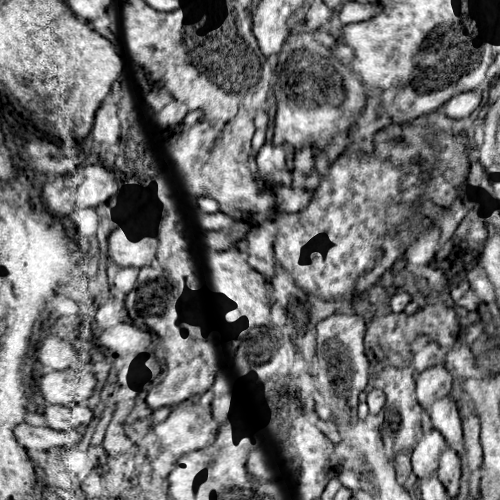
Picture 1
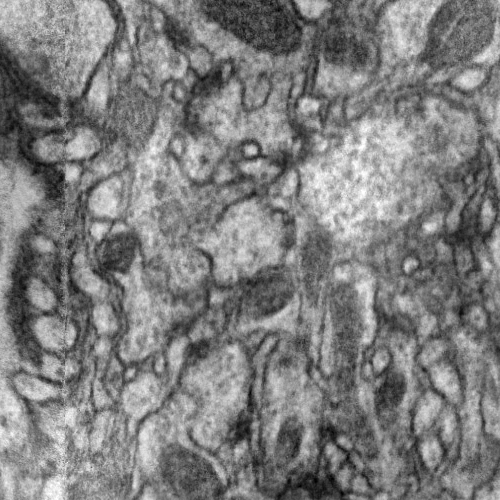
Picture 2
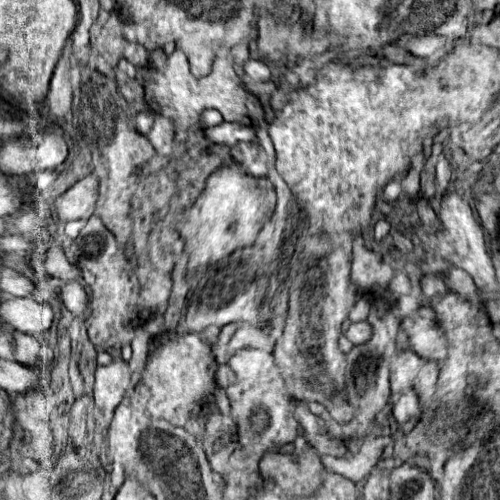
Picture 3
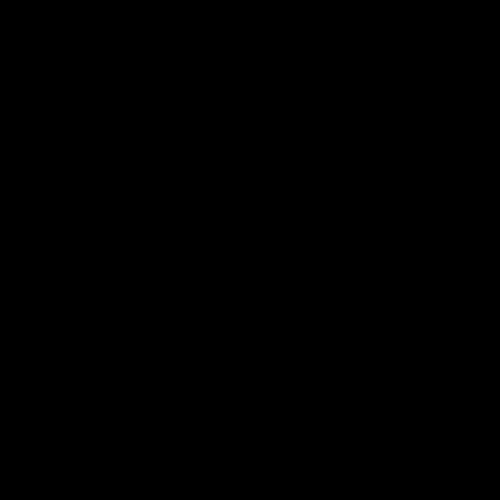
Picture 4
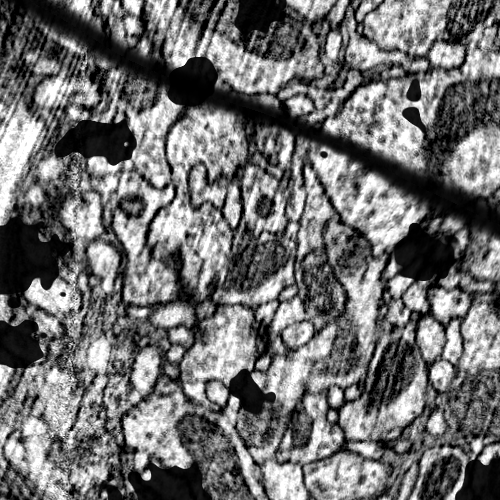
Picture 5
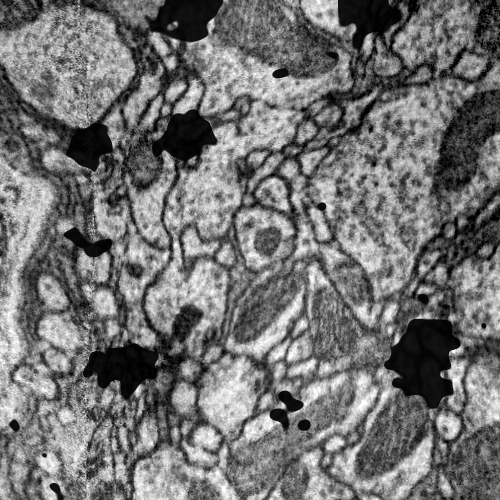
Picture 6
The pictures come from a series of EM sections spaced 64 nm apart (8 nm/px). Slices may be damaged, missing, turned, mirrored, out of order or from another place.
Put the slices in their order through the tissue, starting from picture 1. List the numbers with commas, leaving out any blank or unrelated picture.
1, 2, 3, 5, 6

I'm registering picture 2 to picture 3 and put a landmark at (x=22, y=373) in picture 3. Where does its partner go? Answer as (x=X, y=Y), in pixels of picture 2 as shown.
(x=42, y=386)

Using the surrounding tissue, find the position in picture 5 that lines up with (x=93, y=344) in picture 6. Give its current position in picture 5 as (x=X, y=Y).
(x=79, y=300)

